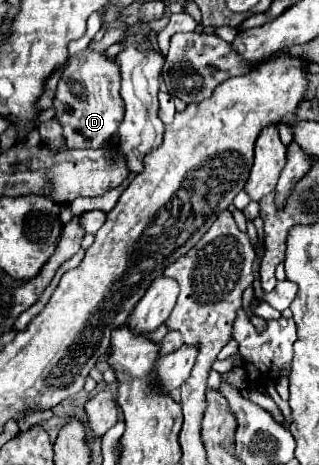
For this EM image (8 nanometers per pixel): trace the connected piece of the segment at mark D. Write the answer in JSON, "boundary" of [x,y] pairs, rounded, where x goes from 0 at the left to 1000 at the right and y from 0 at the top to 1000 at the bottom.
{"boundary":[[[295,105],[226,118],[182,174],[169,234],[176,256],[201,277],[213,320],[307,320],[332,312],[389,252],[389,222],[376,209],[376,148],[364,148],[364,131],[339,127],[326,110]]]}

